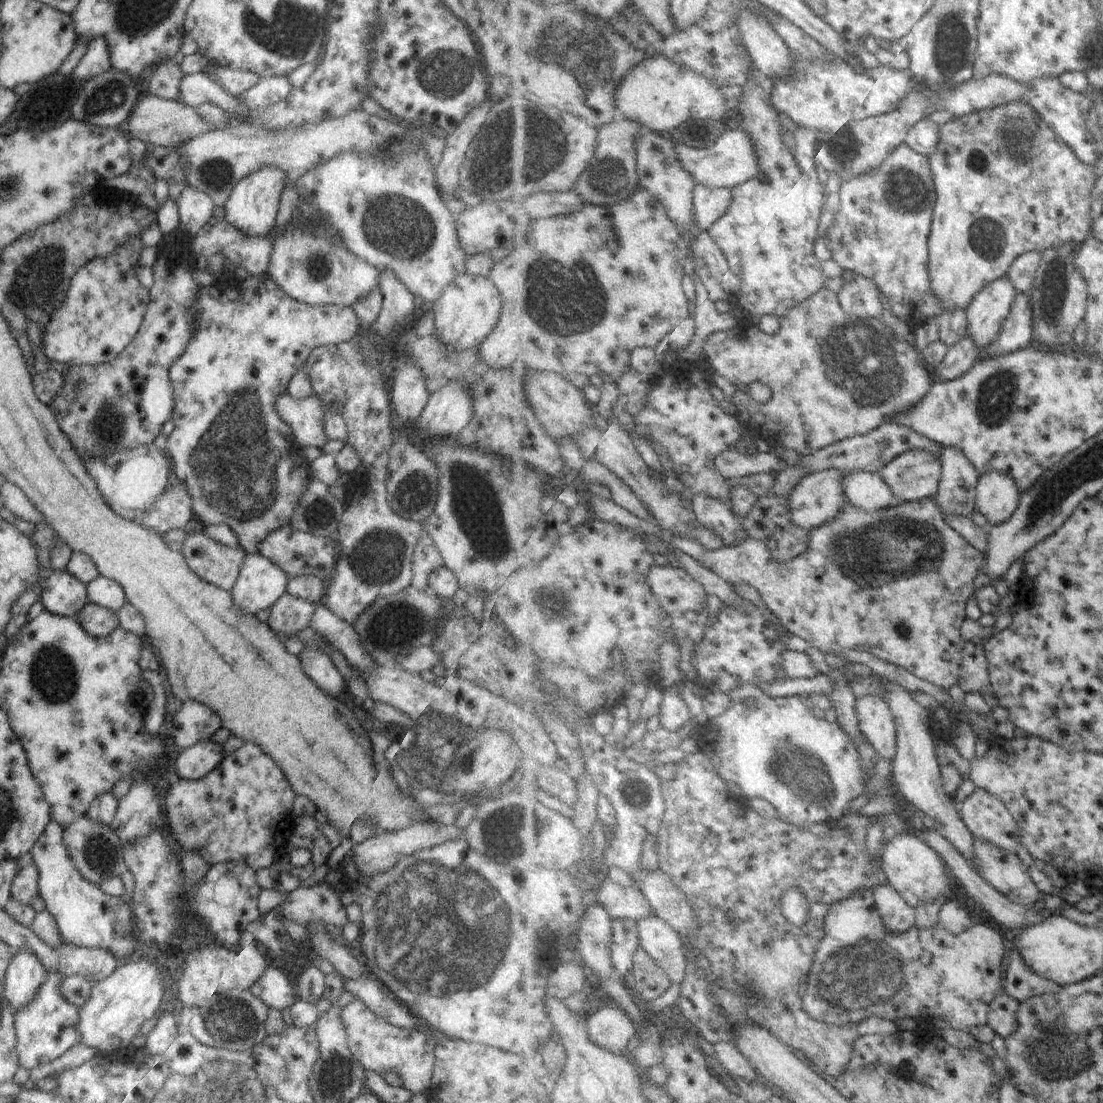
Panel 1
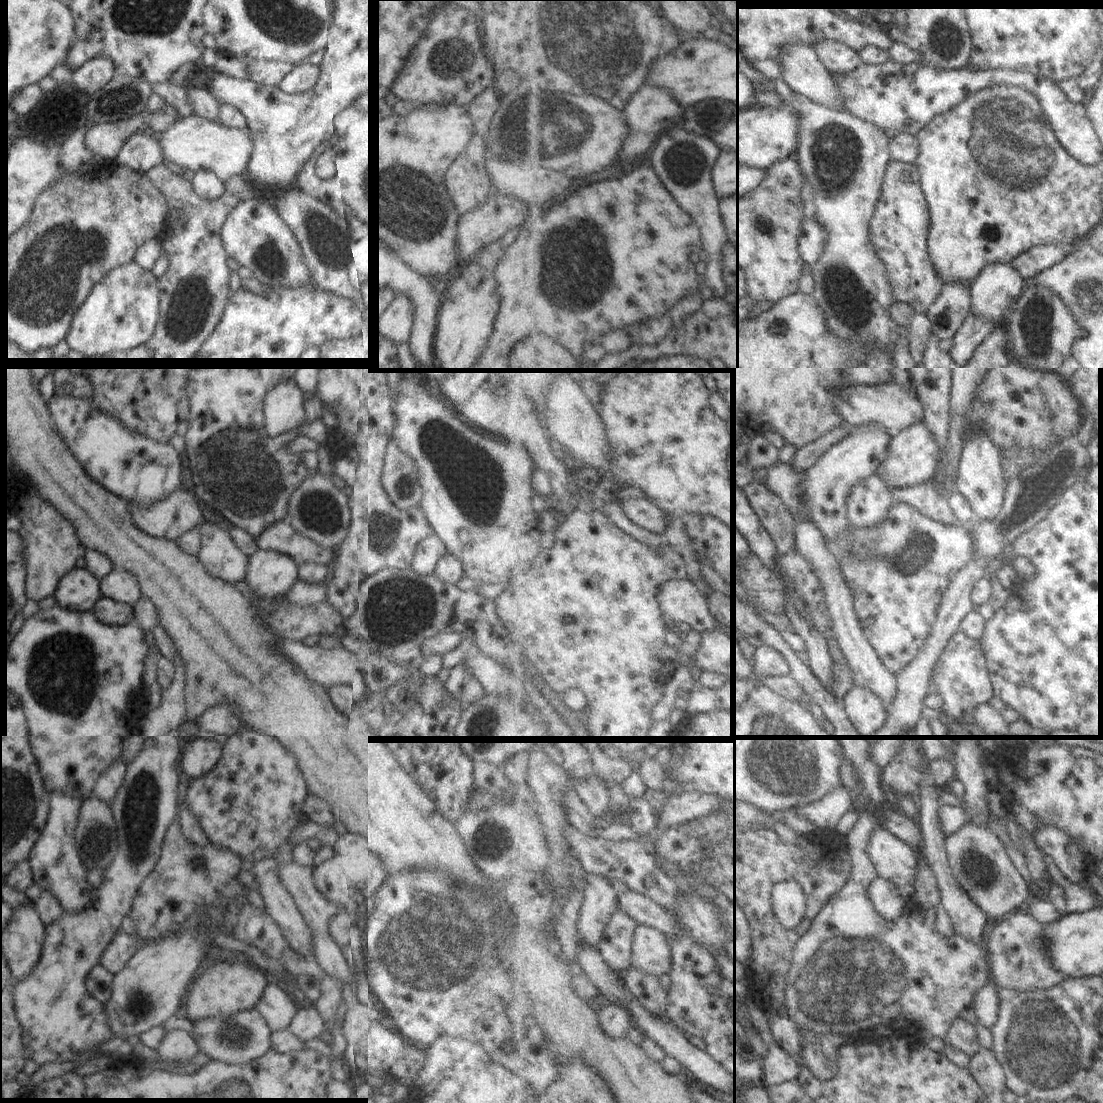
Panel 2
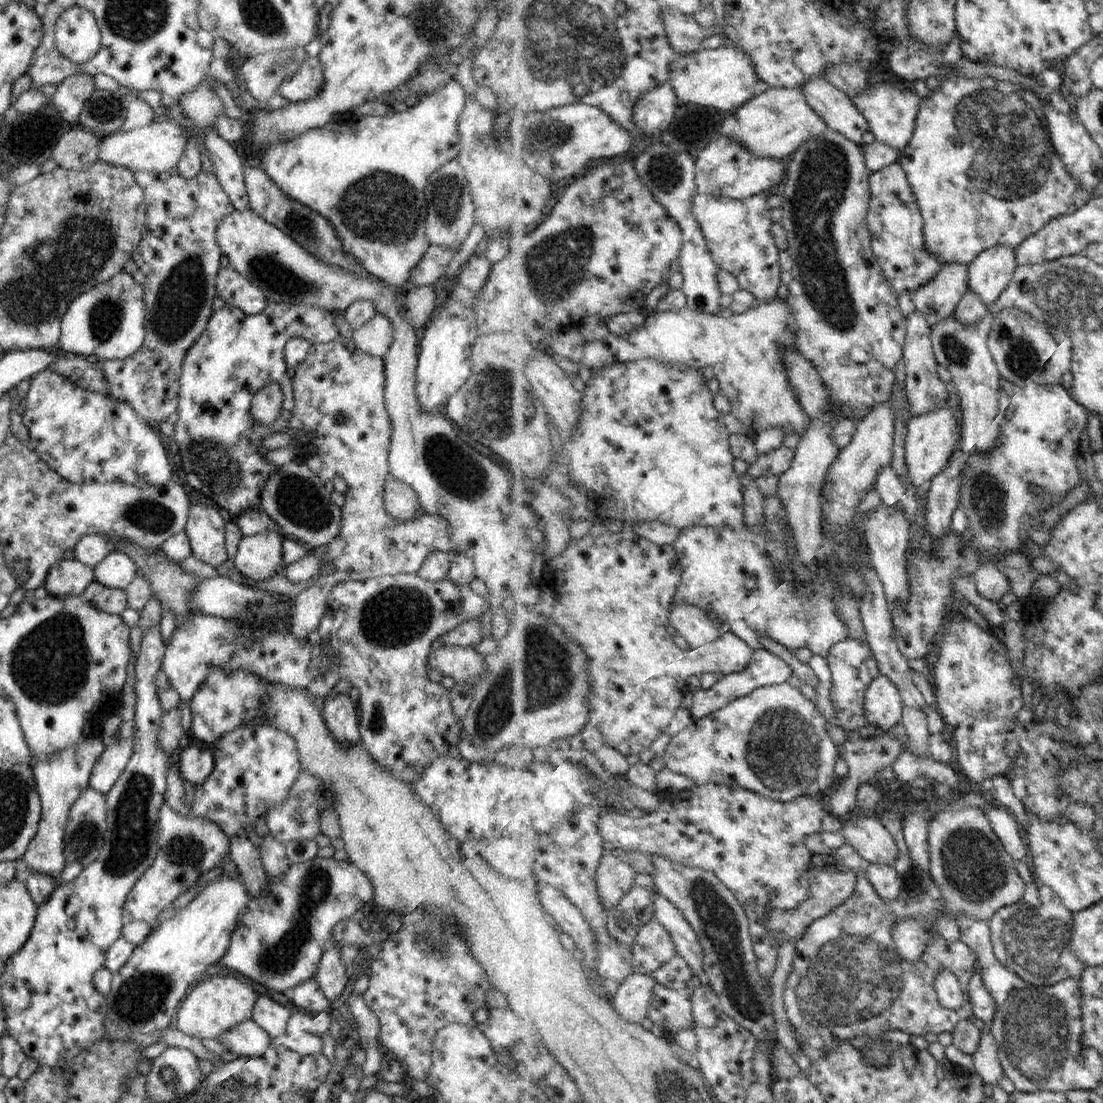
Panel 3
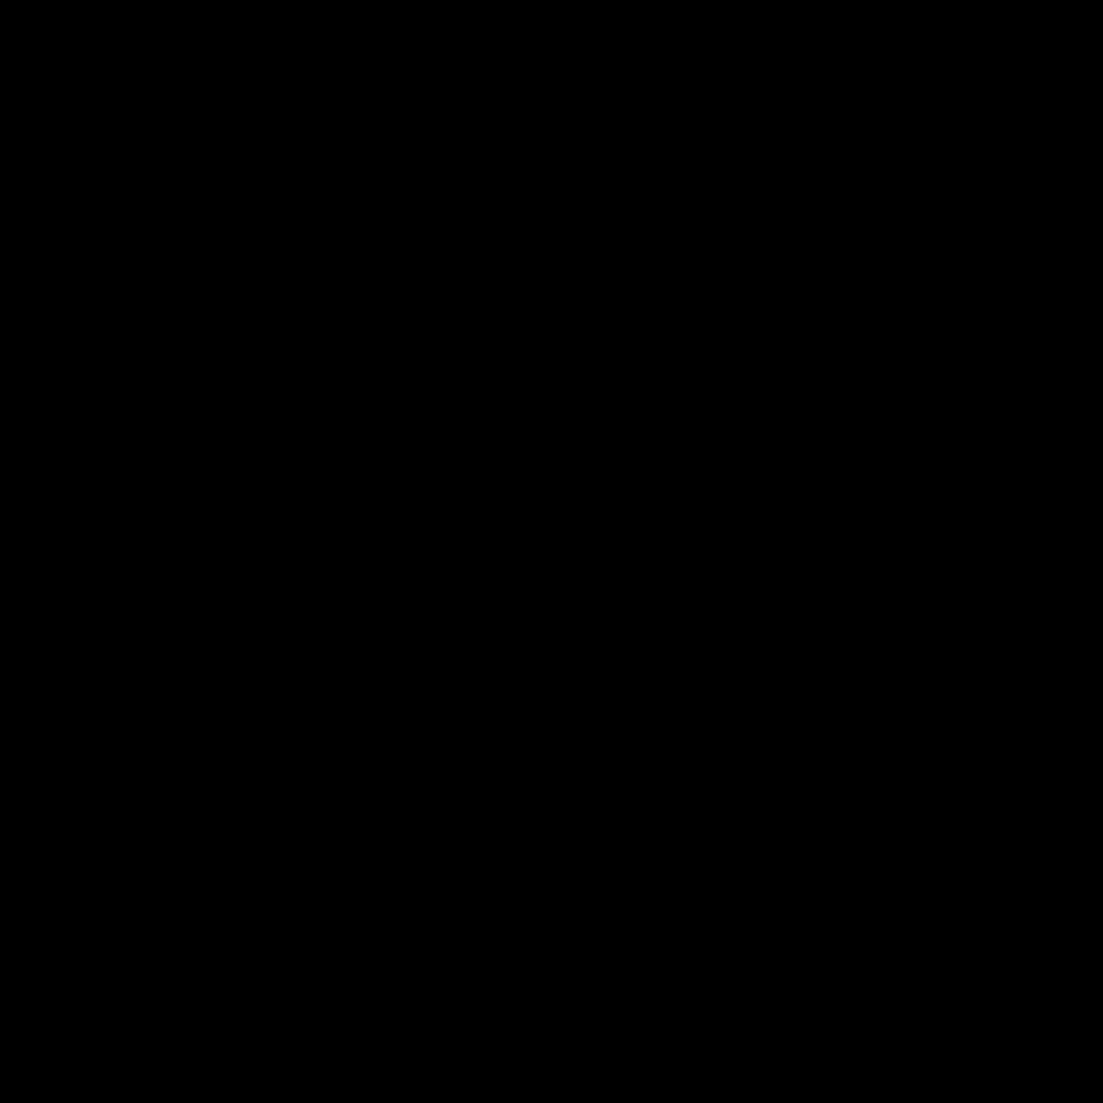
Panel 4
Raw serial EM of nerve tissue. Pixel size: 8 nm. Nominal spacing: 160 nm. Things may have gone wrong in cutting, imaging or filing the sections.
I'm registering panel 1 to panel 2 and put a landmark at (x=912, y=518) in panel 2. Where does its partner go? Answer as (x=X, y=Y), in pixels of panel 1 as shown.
(x=923, y=520)

